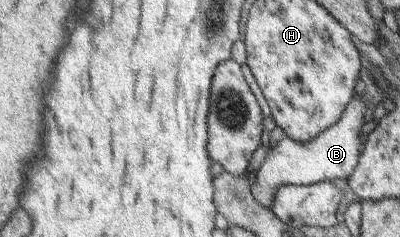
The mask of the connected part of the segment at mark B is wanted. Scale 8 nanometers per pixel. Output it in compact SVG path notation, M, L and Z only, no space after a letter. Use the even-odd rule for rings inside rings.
M356 98L345 107L344 114L337 120L337 124L332 124L315 138L306 143L293 141L285 136L281 138L275 148L271 151L263 149L263 154L256 166L255 183L250 185L251 197L270 210L277 188L285 185L310 185L321 181L334 179L347 179L355 170L360 156L357 152L357 142L359 142L359 128L361 128L361 114L363 114L363 104Z

